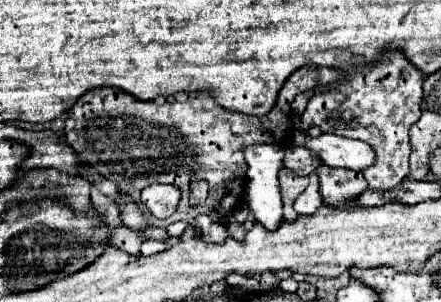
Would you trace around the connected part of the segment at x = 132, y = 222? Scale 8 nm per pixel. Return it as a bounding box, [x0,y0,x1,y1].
[119,196,147,230]

